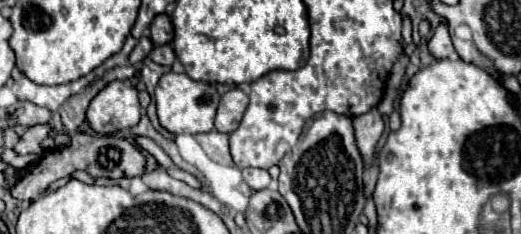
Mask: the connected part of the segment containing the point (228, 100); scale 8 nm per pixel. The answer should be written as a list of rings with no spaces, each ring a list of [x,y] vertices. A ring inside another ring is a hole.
[[[239,87],[229,89],[221,97],[221,105],[217,109],[217,119],[215,119],[215,129],[221,133],[233,133],[243,119],[247,103],[249,99],[245,91],[241,91]]]

